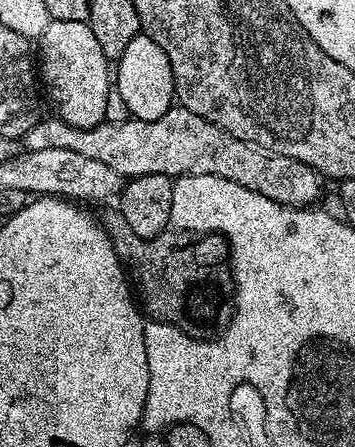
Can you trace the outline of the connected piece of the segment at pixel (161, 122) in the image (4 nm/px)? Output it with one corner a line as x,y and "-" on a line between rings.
178,106
171,107
156,120
128,118
120,124
104,122
92,128
69,126
69,122
58,118
43,118
27,132
25,144
30,150
73,150
84,158
94,158
96,162
105,162
105,166
113,166
113,170
124,178
145,174
165,174
172,178
229,178
229,182
237,182
237,186
245,186
245,190
265,194
265,198
273,198
273,202
281,202
290,208
314,205
319,196
321,177
305,162
285,158
237,138
221,130
221,126
201,118
201,114
193,114

